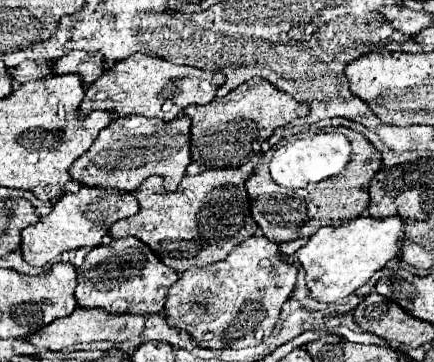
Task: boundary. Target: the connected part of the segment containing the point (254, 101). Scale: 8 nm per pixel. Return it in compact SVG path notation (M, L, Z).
M251 78L219 100L205 106L187 106L183 114L191 118L191 160L203 168L225 168L249 162L261 152L261 144L269 140L273 130L307 116L309 106L277 90L263 78Z

